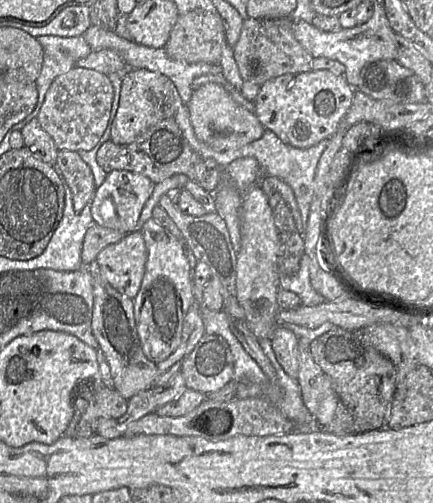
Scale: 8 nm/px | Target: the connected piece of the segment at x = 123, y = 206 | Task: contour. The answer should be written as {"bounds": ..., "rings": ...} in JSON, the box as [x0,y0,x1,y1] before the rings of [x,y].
{"bounds":[91,170,154,234],"rings":[[[114,170],[108,173],[104,182],[97,188],[91,204],[93,224],[124,234],[139,230],[141,212],[151,197],[154,187],[154,182],[137,173],[125,170]]]}

